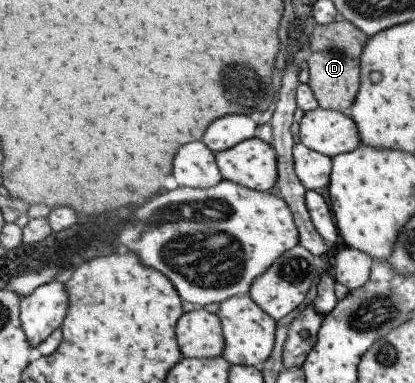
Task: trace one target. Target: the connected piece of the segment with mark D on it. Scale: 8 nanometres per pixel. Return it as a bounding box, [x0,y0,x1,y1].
[307,19,370,114]

